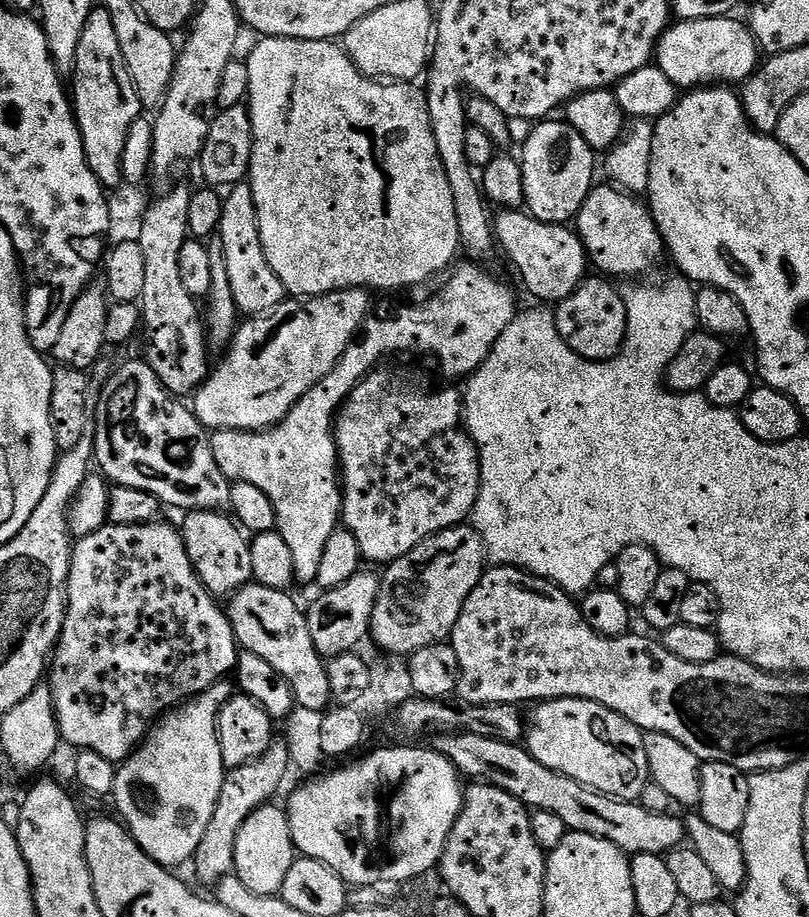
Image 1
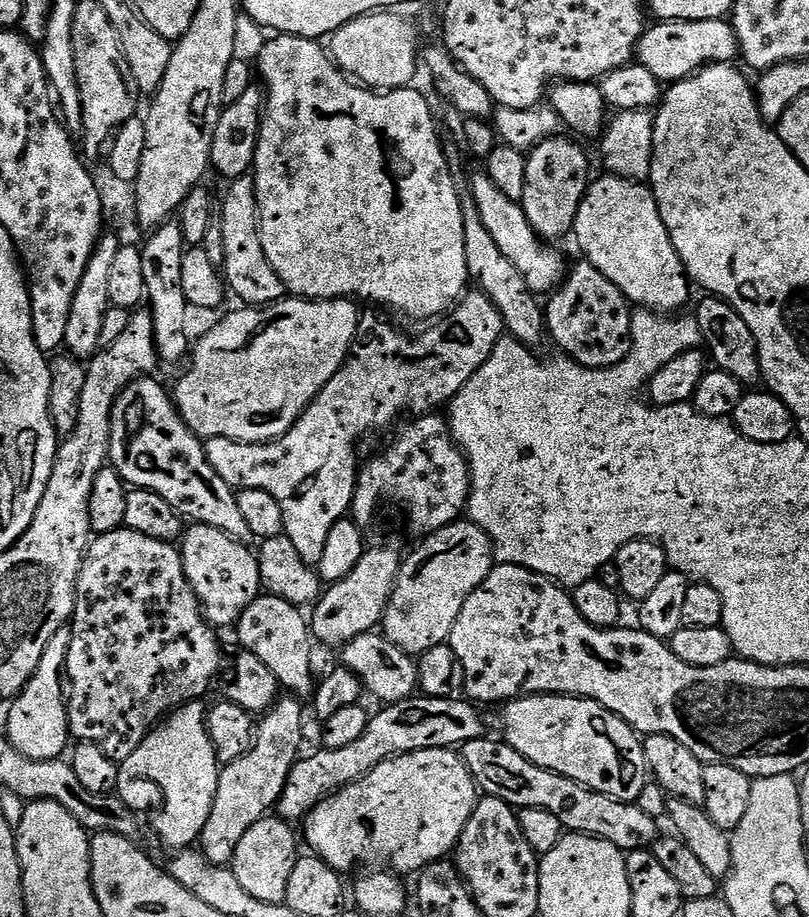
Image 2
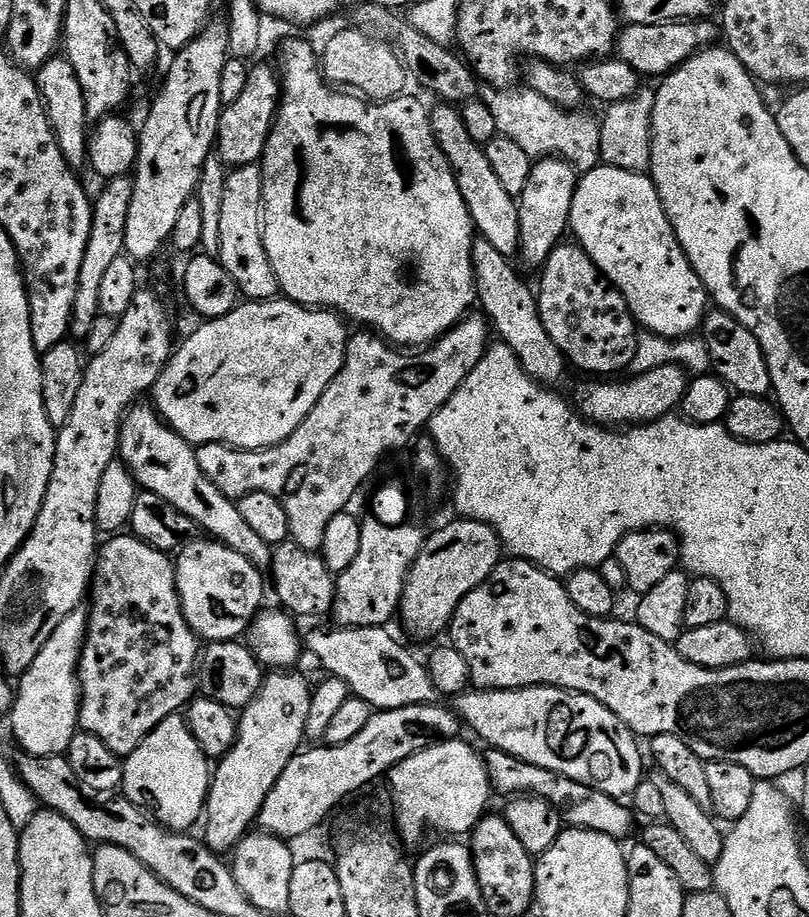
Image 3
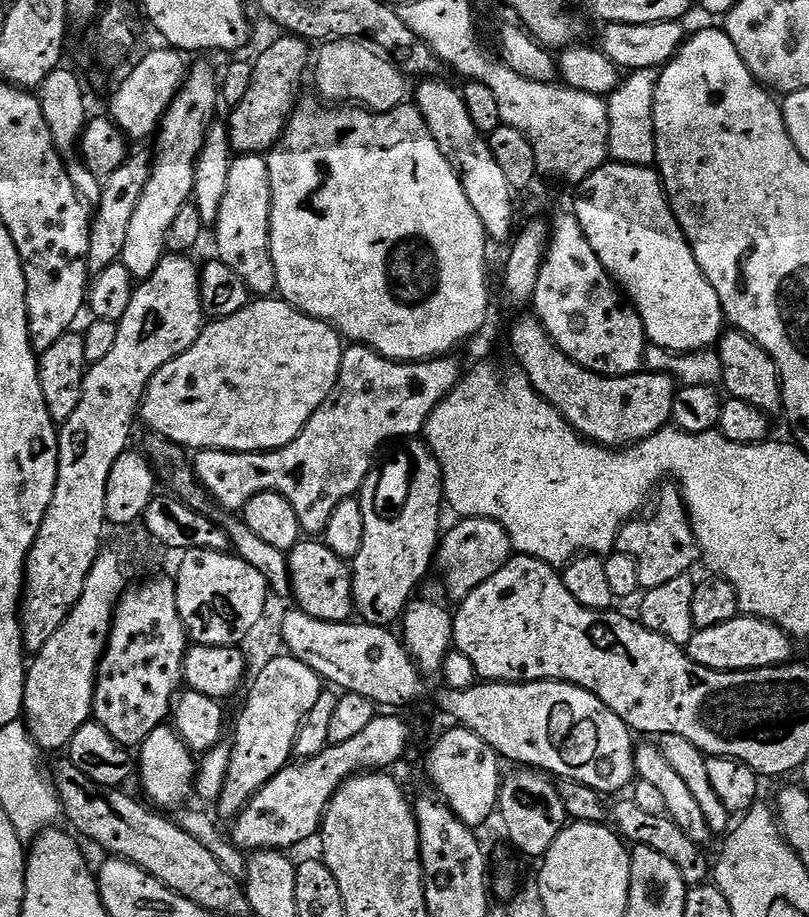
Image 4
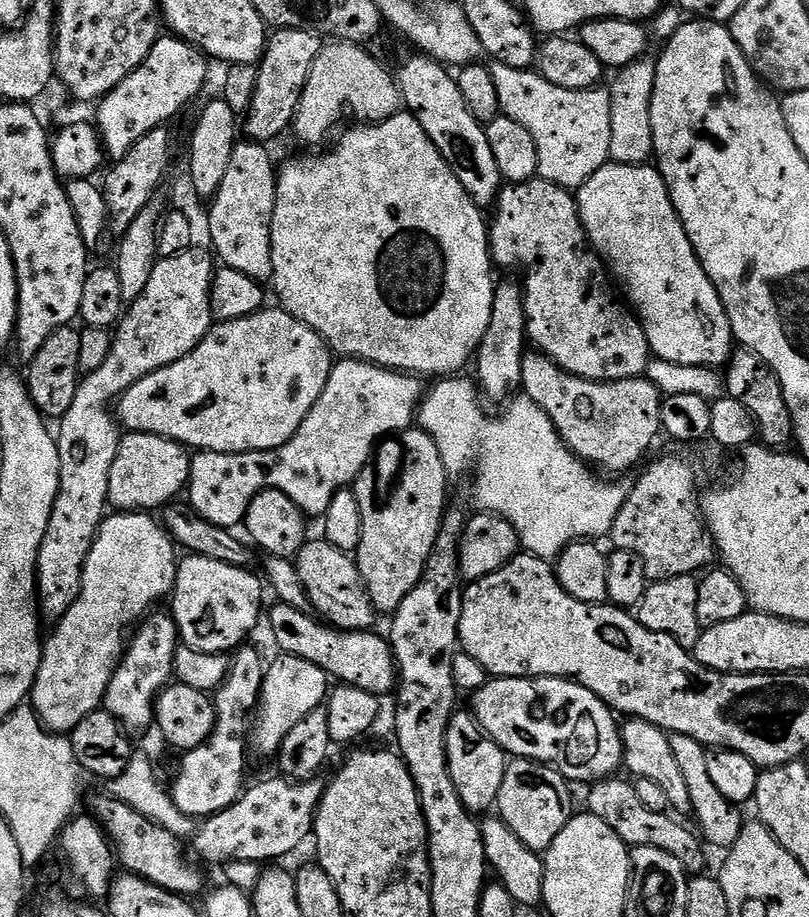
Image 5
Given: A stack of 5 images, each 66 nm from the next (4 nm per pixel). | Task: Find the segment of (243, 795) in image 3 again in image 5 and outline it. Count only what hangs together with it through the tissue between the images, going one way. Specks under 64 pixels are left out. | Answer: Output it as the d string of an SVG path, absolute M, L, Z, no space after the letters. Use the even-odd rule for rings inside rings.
M277 655L277 660L264 669L264 681L260 691L260 703L256 705L256 714L252 721L250 748L260 756L275 757L279 753L282 742L286 742L286 734L310 714L310 710L321 707L327 701L330 691L330 677L314 662L306 662L306 658Z

